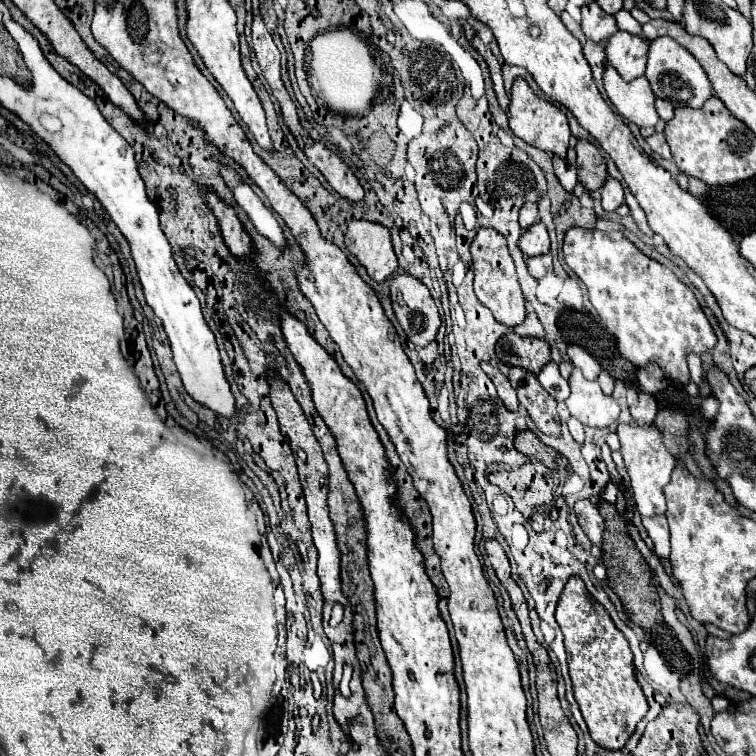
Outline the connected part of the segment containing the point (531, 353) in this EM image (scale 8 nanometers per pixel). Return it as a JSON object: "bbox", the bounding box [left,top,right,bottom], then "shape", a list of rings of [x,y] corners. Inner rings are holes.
{"bbox":[495,332,551,374],"shape":[[[507,332],[499,338],[495,348],[497,358],[507,366],[519,366],[533,374],[539,374],[541,368],[551,362],[551,350],[543,338],[521,338],[513,332]]]}

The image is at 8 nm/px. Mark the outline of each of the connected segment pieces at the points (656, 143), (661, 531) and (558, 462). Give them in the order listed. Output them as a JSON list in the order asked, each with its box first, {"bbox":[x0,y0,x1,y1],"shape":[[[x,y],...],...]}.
[{"bbox":[647,134,673,160],"shape":[[[653,134],[653,136],[649,136],[649,138],[647,138],[647,144],[649,144],[651,150],[653,150],[655,154],[659,154],[663,160],[673,160],[663,134]]]},{"bbox":[642,516,669,556],"shape":[[[665,516],[642,517],[642,523],[651,540],[653,540],[653,550],[657,556],[669,556],[669,526]]]},{"bbox":[515,430,567,470],"shape":[[[531,430],[517,432],[517,436],[515,436],[515,448],[521,454],[525,454],[525,456],[543,462],[551,470],[561,470],[561,468],[567,466],[567,460],[559,452],[555,452],[553,448],[545,446]]]}]

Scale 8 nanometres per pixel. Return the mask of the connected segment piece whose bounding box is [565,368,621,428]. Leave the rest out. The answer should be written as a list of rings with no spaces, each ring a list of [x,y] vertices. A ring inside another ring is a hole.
[[[573,368],[569,378],[571,396],[565,400],[571,416],[575,416],[583,426],[607,428],[619,418],[619,404],[605,396],[597,380],[587,380],[579,368]]]

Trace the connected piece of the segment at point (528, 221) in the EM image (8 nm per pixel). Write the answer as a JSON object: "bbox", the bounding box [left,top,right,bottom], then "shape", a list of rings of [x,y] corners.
{"bbox":[519,202,539,230],"shape":[[[525,202],[523,208],[521,208],[521,212],[519,212],[519,226],[523,230],[527,230],[531,224],[537,222],[537,214],[539,214],[537,206],[533,202]]]}

